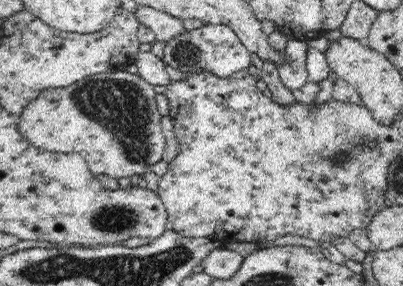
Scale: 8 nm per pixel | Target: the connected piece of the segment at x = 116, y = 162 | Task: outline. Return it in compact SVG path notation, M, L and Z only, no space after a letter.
M117 68L116 72L89 75L67 87L49 88L42 91L19 117L21 134L37 148L49 152L83 155L90 171L97 177L105 175L121 178L143 178L155 163L163 160L166 139L161 132L161 113L157 106L156 86L147 83L138 73Z

